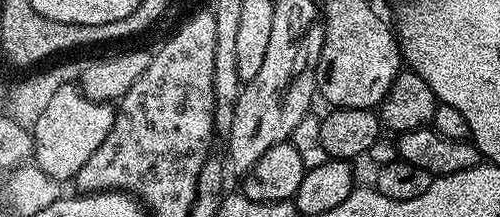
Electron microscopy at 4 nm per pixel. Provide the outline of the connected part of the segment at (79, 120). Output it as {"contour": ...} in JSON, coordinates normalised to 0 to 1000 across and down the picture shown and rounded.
{"contour":[[[138,387],[122,447],[104,461],[100,502],[88,544],[78,544],[76,604],[70,627],[68,765],[76,802],[96,806],[120,834],[148,829],[150,806],[194,705],[202,650],[218,631],[218,594],[226,594],[232,498],[222,475],[196,475],[168,438],[152,392]]]}

